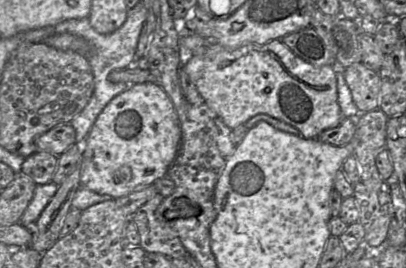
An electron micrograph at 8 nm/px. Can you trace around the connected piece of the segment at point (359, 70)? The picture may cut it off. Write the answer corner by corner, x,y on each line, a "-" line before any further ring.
360,62
345,68
343,74
360,113
379,108
381,77
378,71

